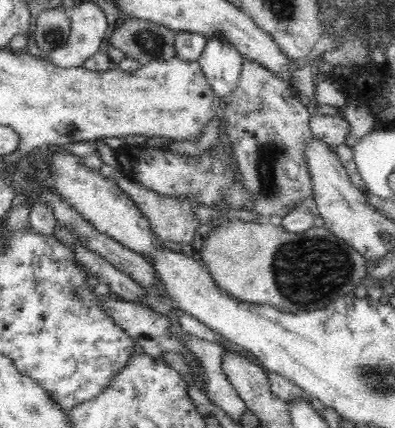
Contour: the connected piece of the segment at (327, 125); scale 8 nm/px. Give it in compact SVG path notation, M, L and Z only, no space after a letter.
M313 111L309 120L313 135L332 146L347 144L351 124L339 115L323 115Z

